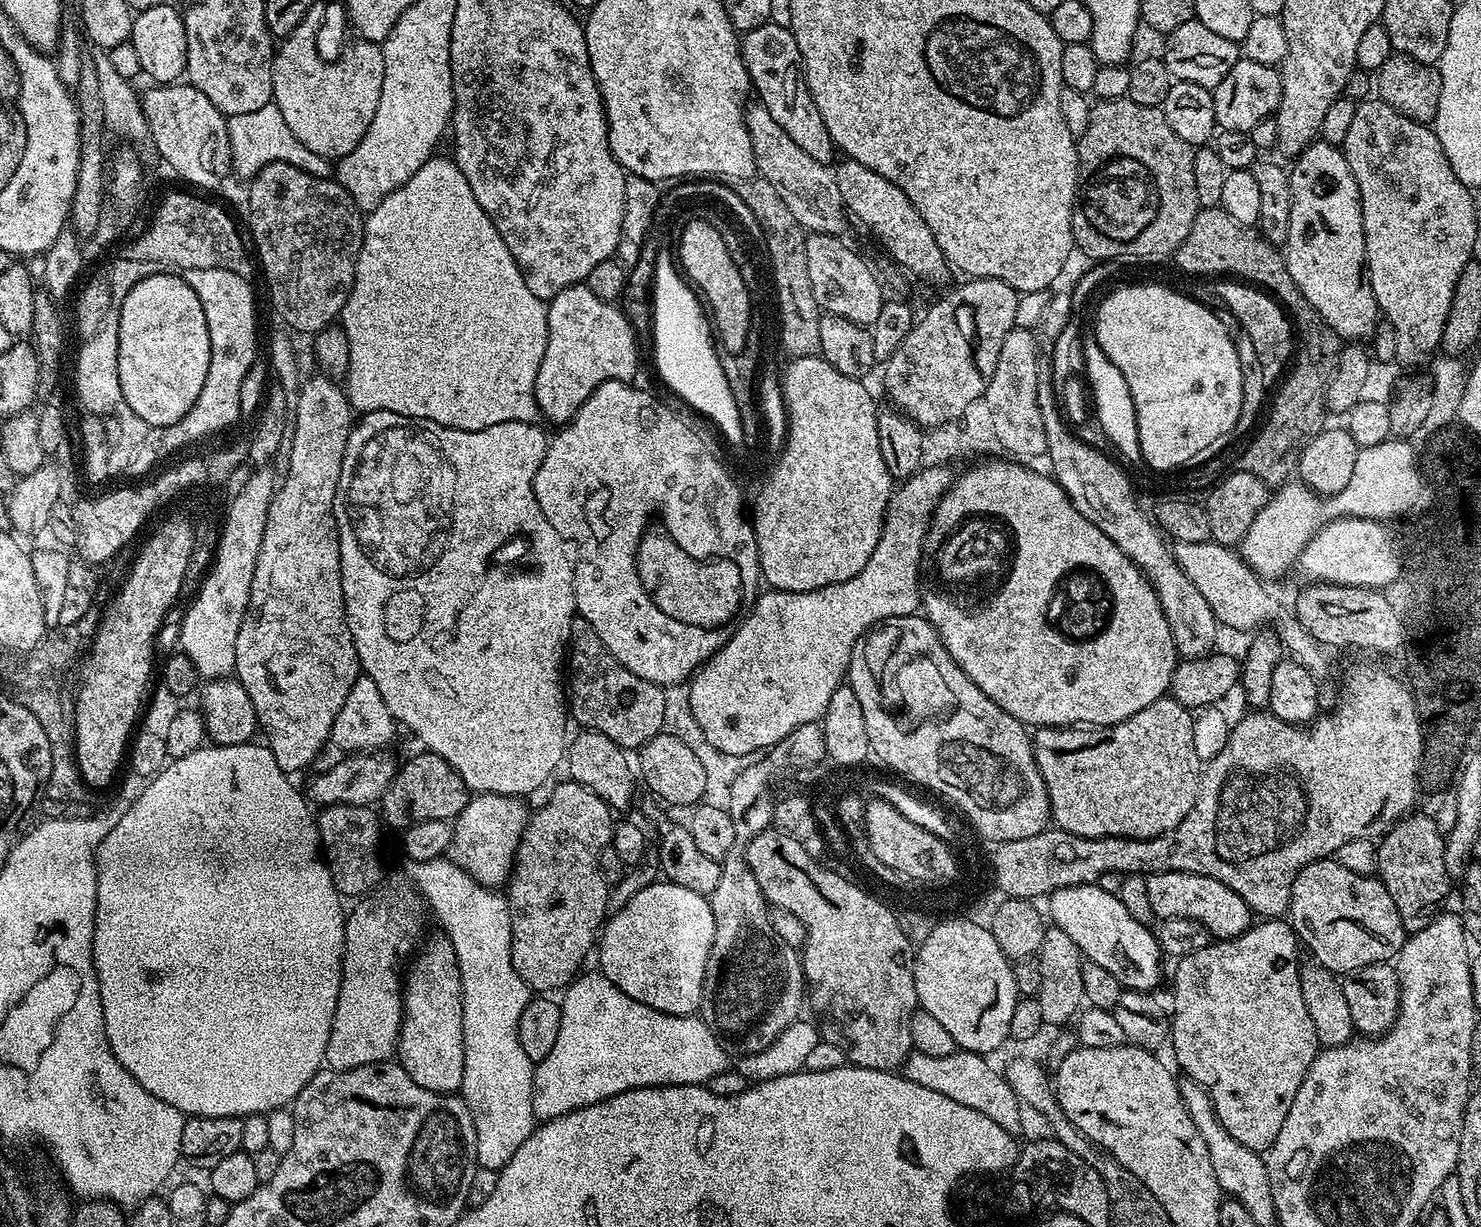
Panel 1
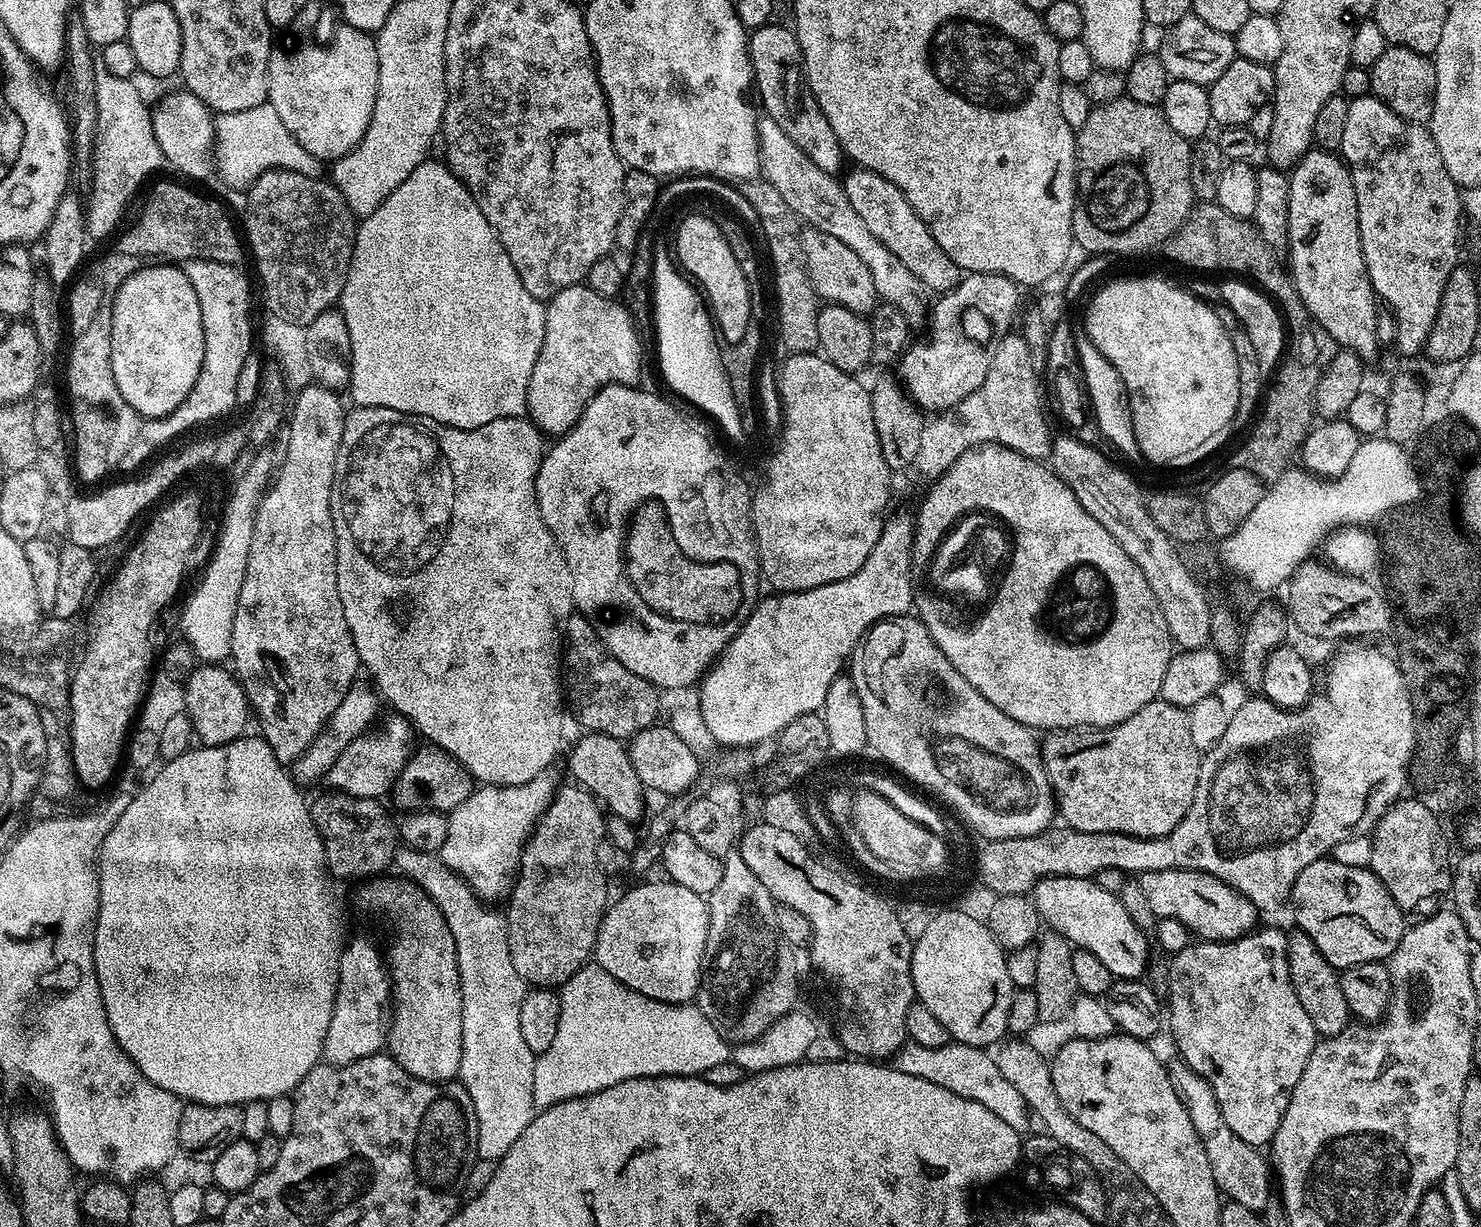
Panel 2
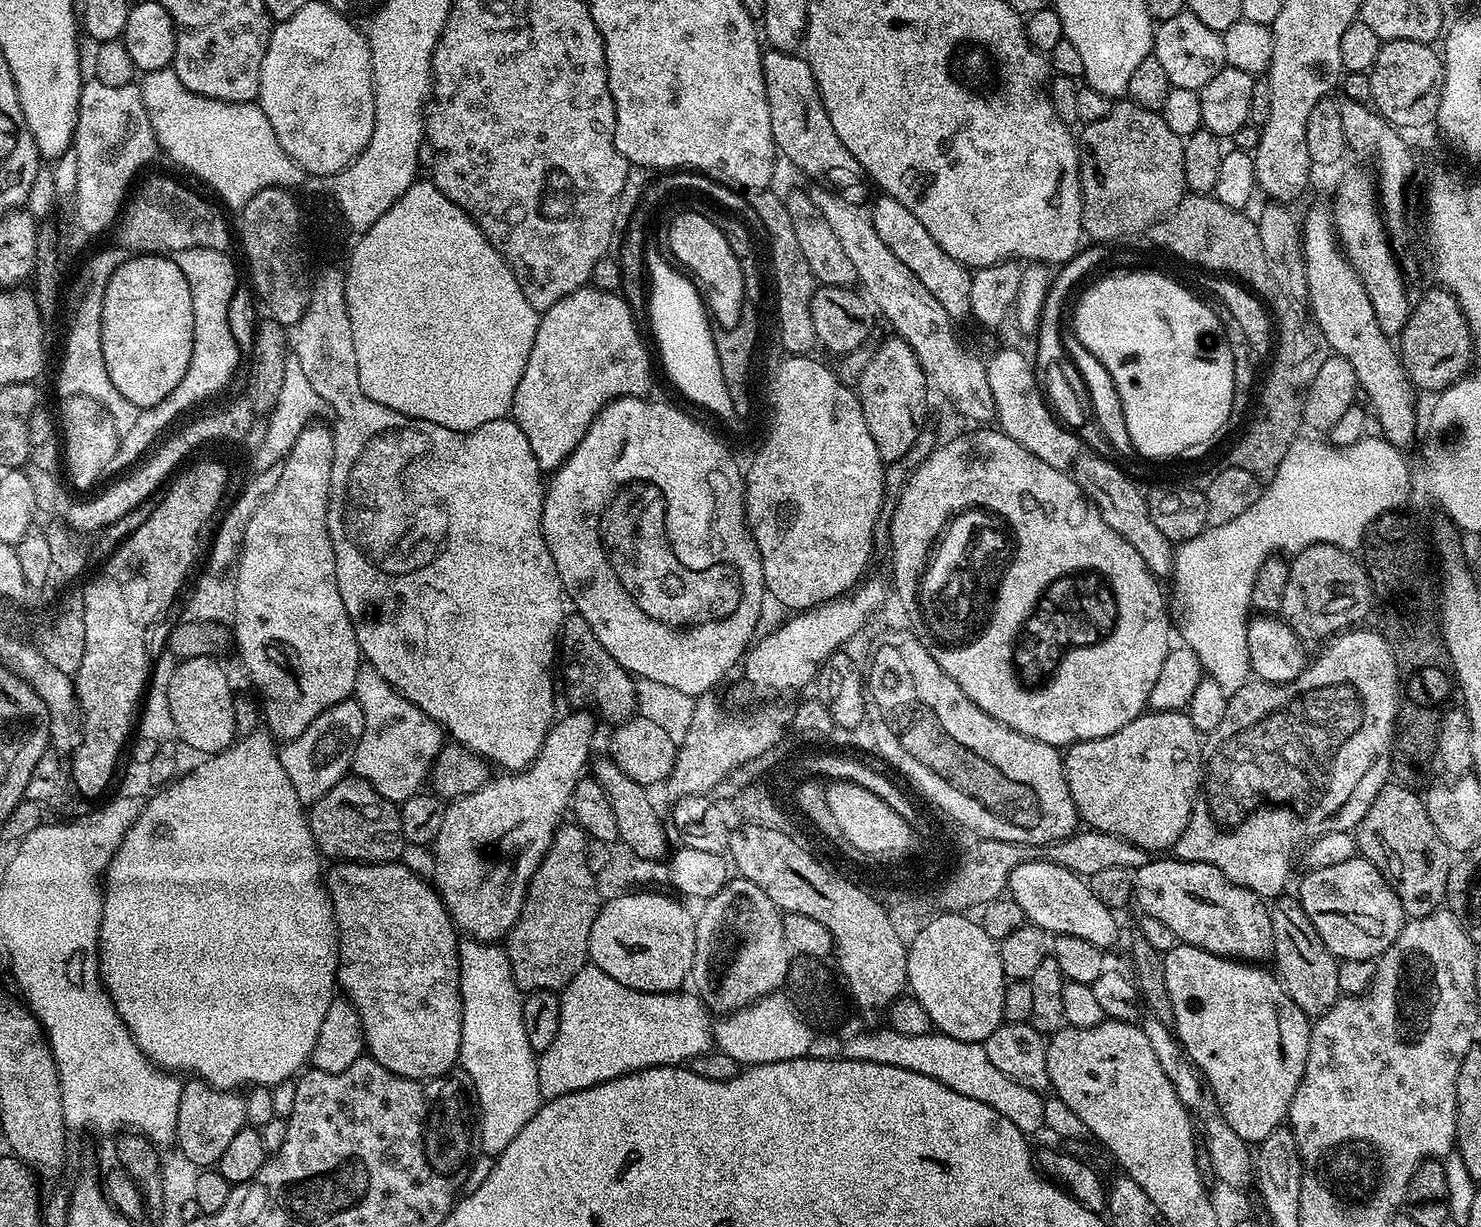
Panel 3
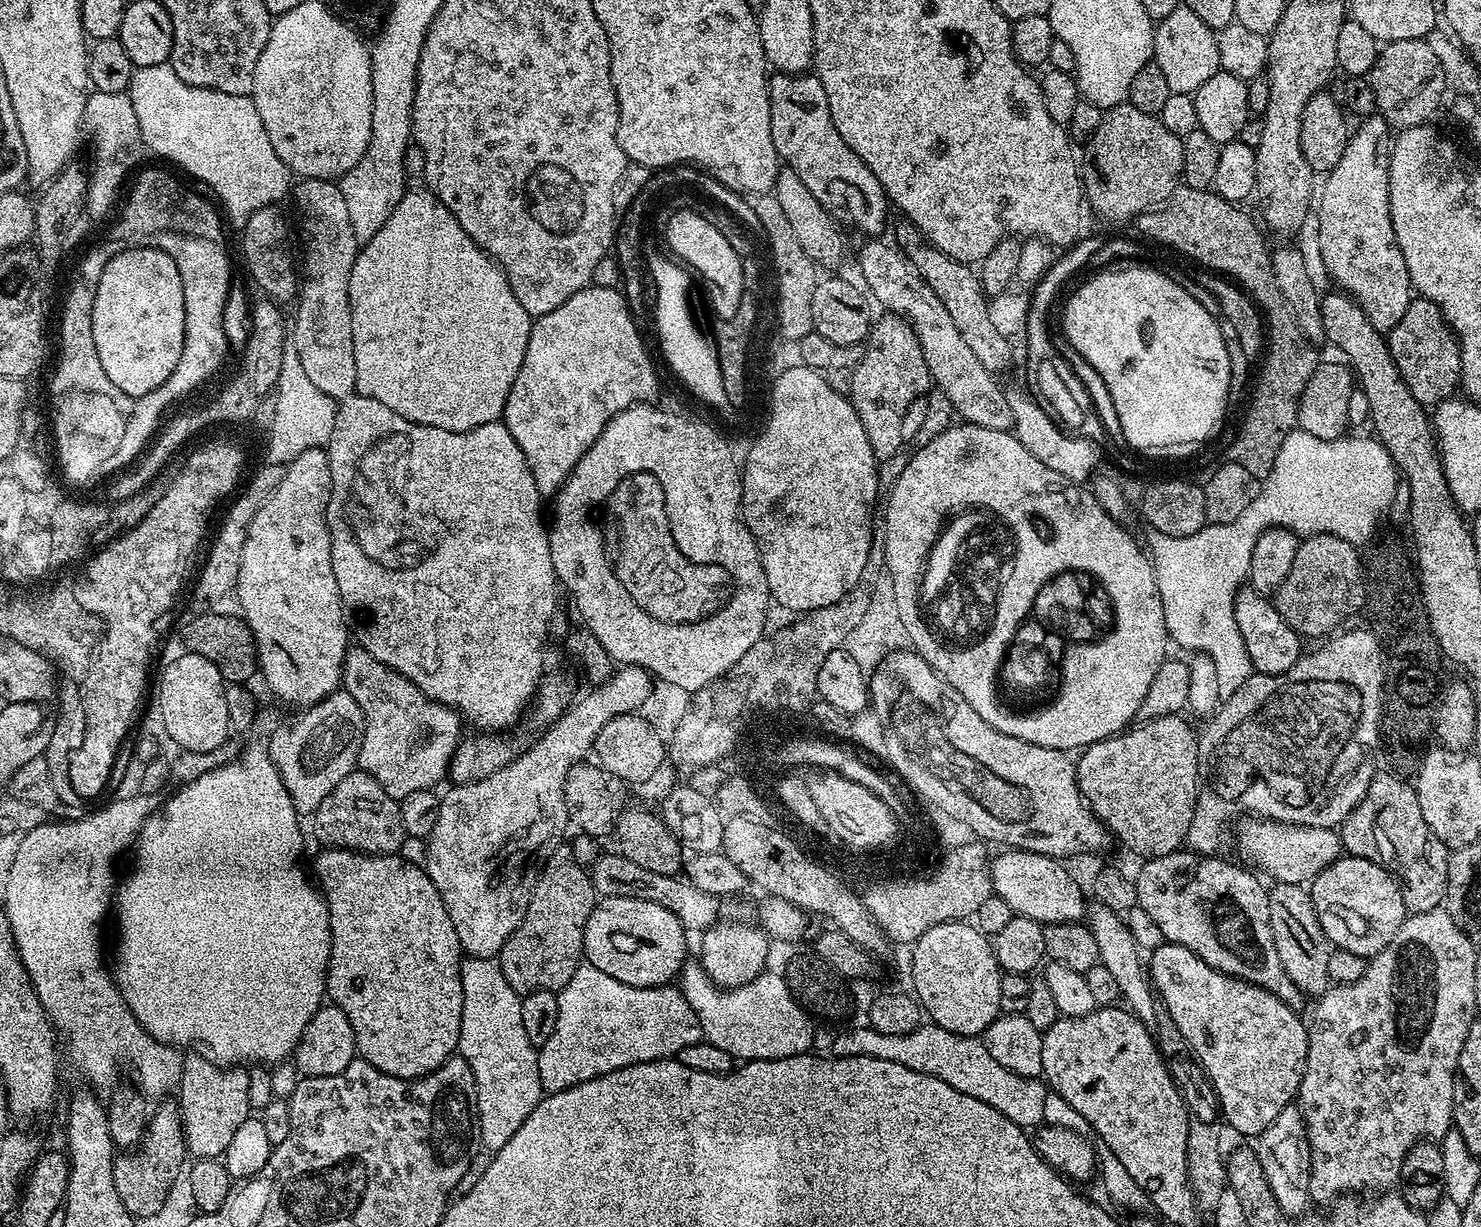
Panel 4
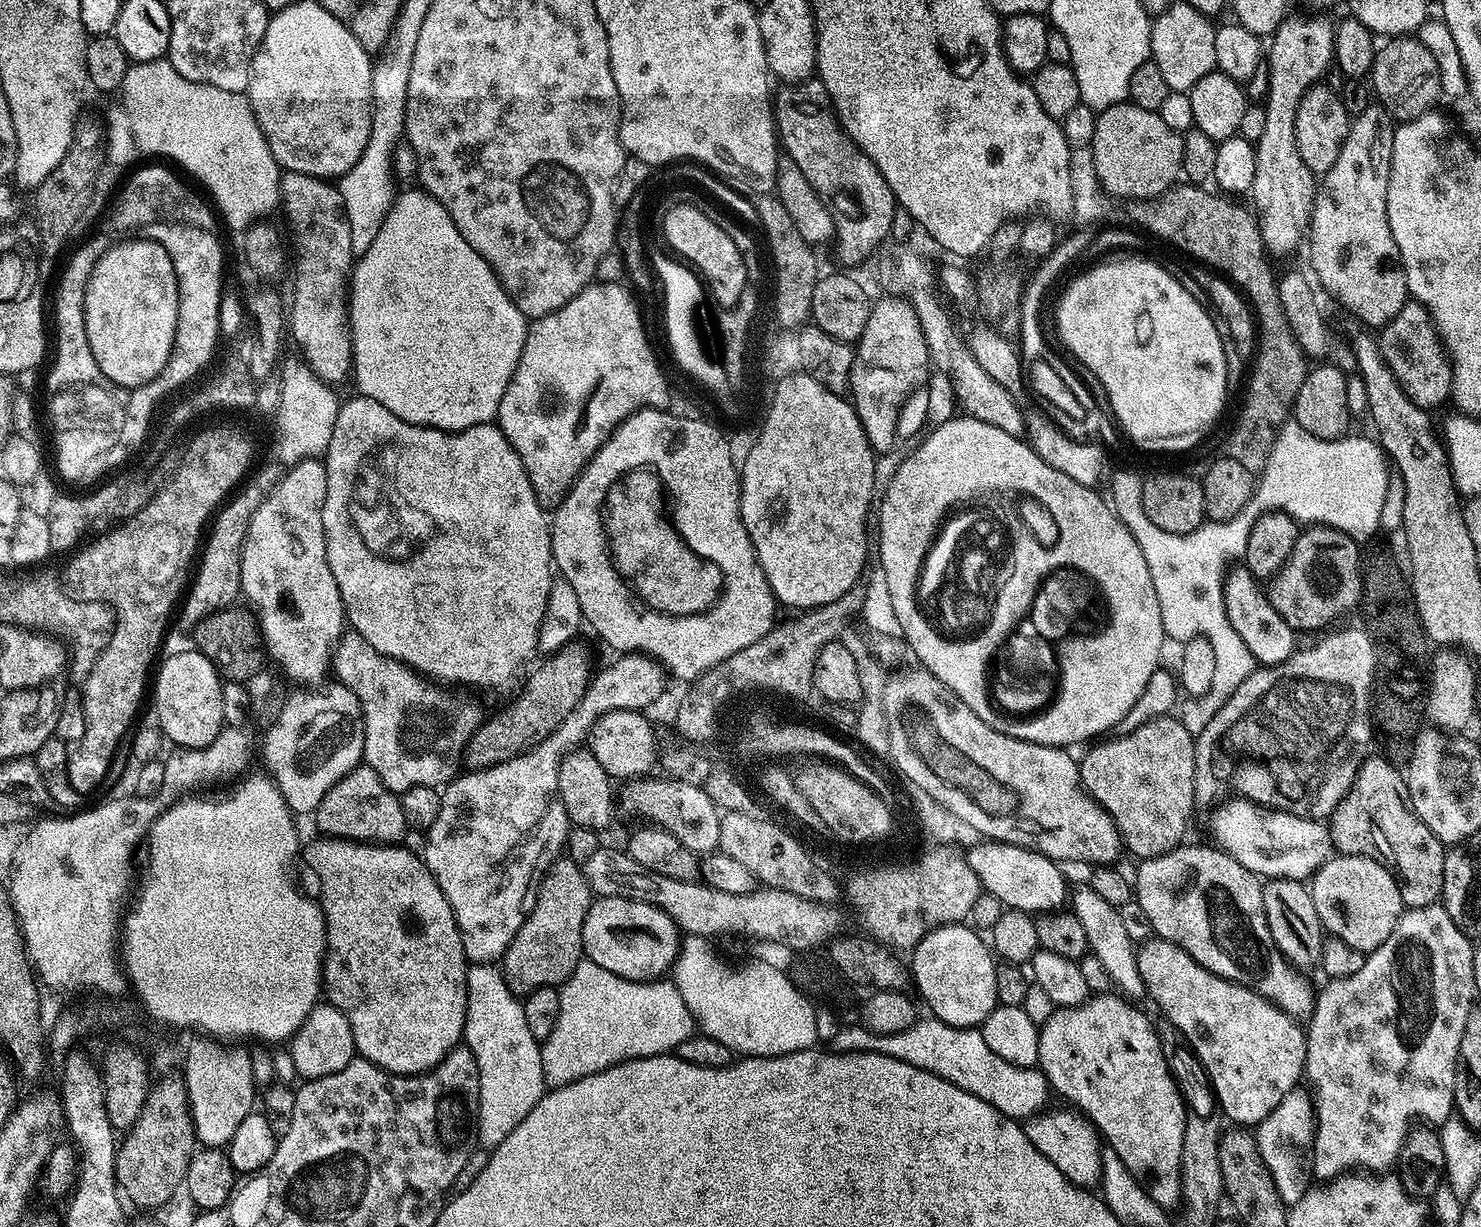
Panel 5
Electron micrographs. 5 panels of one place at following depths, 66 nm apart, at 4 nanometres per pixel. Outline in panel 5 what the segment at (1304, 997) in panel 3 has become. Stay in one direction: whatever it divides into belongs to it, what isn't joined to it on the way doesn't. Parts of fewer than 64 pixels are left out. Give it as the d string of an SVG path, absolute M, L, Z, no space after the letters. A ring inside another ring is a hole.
M1273 877L1262 885L1262 904L1266 912L1267 926L1279 950L1293 965L1308 970L1319 961L1321 942L1324 937L1323 925L1314 908L1312 893L1303 882Z

